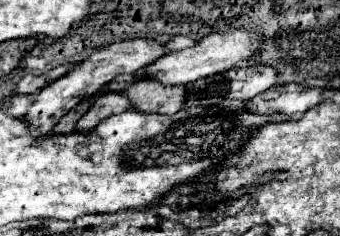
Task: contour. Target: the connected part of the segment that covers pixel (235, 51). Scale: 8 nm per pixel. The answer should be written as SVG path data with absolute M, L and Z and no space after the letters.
M241 28L227 32L227 34L213 32L191 48L185 48L181 52L167 52L165 56L157 58L153 64L149 64L147 68L141 70L141 78L153 78L153 80L161 82L163 86L185 86L185 84L191 84L193 80L199 80L199 78L205 78L211 74L219 74L241 62L249 62L257 54L259 46L261 46L261 40L257 38L255 32L247 32Z

